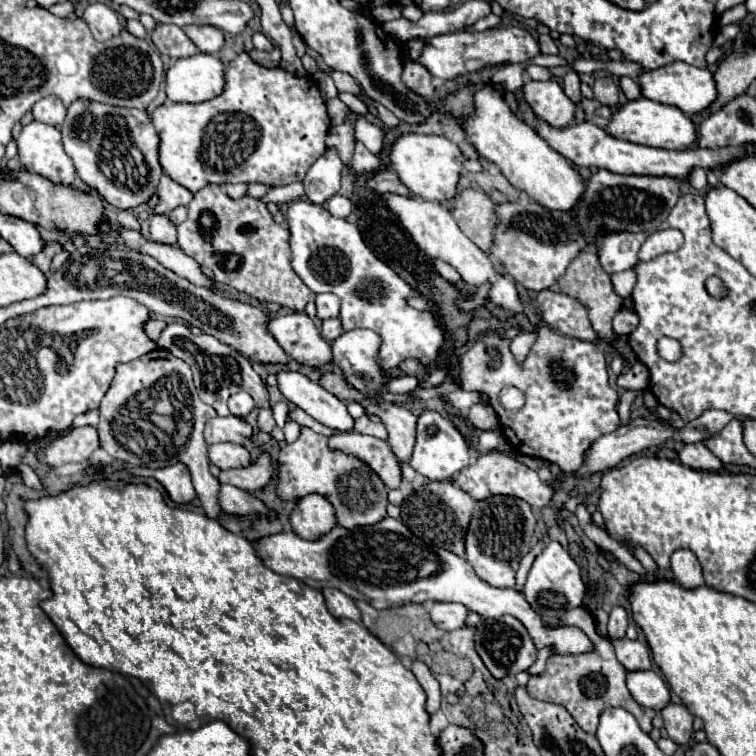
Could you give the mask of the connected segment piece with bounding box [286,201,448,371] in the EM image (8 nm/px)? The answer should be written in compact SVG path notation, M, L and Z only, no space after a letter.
M292 201L288 205L288 225L290 225L290 245L292 245L292 267L300 275L300 279L314 291L314 293L334 293L342 301L342 315L340 323L344 331L350 329L372 329L382 337L380 349L378 349L378 361L384 371L396 369L404 359L418 359L422 365L428 365L428 361L434 361L442 345L448 341L446 329L438 315L432 315L430 311L418 311L408 307L410 297L418 297L418 289L408 285L394 269L390 269L386 263L382 263L362 241L362 235L358 227L346 219L332 217L322 205L314 205L310 201Z

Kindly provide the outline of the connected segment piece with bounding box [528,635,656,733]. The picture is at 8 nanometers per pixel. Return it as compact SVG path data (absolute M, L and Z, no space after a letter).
M592 635L590 641L594 645L592 653L580 653L580 655L552 653L546 661L546 671L540 677L530 677L530 681L528 681L530 697L534 697L538 701L562 705L576 719L576 723L582 729L586 729L586 733L594 733L594 729L598 725L598 715L606 707L622 707L622 709L630 711L636 717L642 731L650 733L656 711L644 709L632 699L632 695L626 687L626 669L616 659L612 643L602 635Z

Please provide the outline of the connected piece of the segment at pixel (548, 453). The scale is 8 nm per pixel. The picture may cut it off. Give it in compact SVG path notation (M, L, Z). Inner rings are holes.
M542 325L538 339L524 361L524 367L520 367L508 347L518 333L518 327L506 327L502 335L478 341L462 361L466 385L476 385L476 391L492 397L492 407L500 417L502 431L516 453L546 459L550 463L556 463L564 471L574 471L582 463L582 453L586 453L586 445L590 445L590 441L596 441L598 437L618 429L618 393L608 383L604 355L590 341L562 337L548 325ZM488 349L496 349L500 353L500 367L492 369L492 357L488 355ZM554 363L572 369L576 381L570 385L556 383L552 379ZM504 387L518 387L524 393L526 403L522 409L508 411L502 407L498 395Z

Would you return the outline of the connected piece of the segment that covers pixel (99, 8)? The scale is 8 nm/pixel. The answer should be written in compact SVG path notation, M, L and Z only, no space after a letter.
M90 3L84 9L82 19L88 23L96 41L108 41L108 39L120 35L120 31L122 31L118 13L104 3Z

